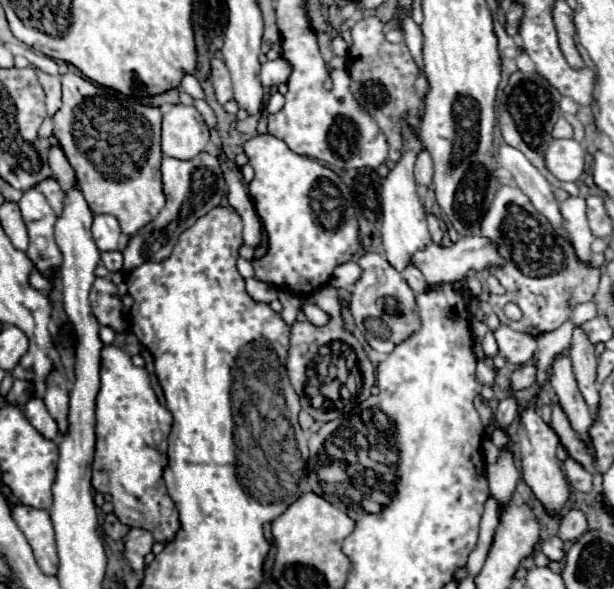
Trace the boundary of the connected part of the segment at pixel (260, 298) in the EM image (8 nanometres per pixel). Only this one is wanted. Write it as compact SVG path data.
M246 279L246 291L256 303L270 303L274 299L274 287L256 279Z

